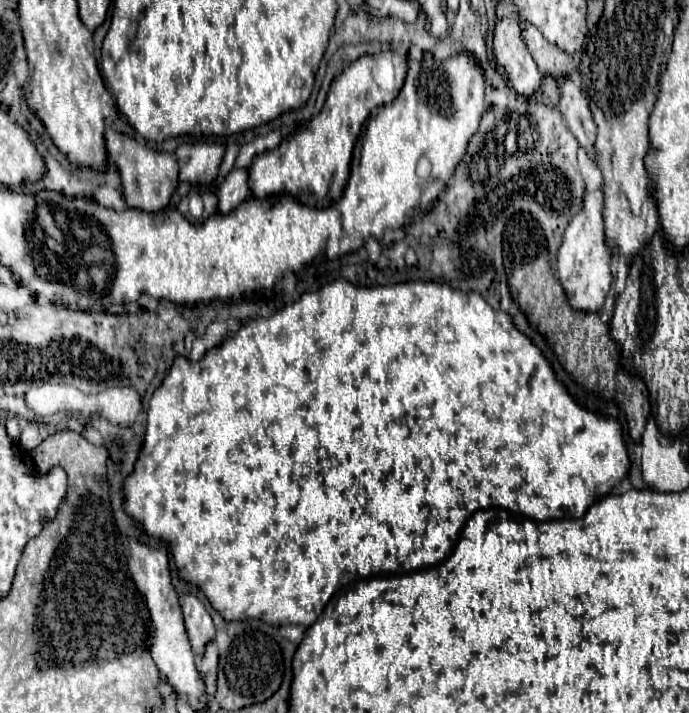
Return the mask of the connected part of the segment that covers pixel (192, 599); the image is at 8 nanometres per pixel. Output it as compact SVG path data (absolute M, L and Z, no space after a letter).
M194 594L182 596L182 612L184 612L184 624L186 624L192 650L194 654L202 656L206 642L214 638L214 622L206 612L204 604Z

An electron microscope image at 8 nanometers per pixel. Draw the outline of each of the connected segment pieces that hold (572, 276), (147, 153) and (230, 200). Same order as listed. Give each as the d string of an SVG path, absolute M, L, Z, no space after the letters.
M586 190L580 212L572 218L564 232L562 246L558 250L558 262L555 266L555 276L564 286L570 304L576 310L592 310L598 312L604 304L604 298L612 284L612 248L606 242L604 234L604 192L602 190Z
M114 128L106 130L106 152L110 162L118 168L124 202L128 208L140 208L146 212L158 212L168 206L168 200L178 186L178 164L174 154L156 152L148 146L142 145L134 138L116 132Z
M234 168L226 176L226 180L222 182L216 196L218 196L218 212L220 214L228 214L232 208L242 204L250 196L250 192L248 192L248 172L244 168Z

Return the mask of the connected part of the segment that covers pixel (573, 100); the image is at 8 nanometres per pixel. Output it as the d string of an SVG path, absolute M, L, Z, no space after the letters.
M574 78L562 80L562 98L560 98L560 112L568 120L572 134L578 138L580 146L588 152L592 162L596 164L594 140L596 140L596 122L592 120L588 96L582 92Z

